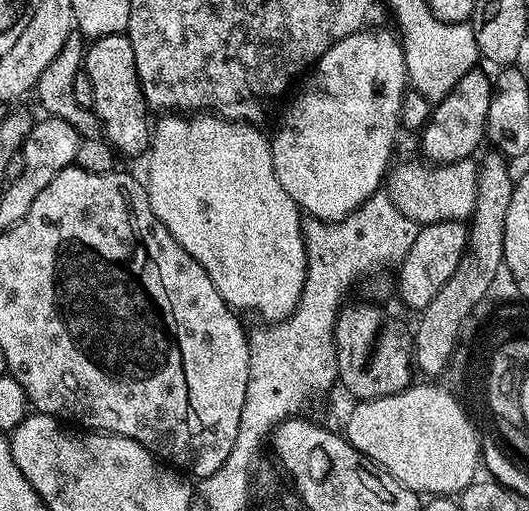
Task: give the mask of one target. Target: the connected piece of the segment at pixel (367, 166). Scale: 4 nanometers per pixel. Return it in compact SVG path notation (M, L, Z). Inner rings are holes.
M368 30L350 33L322 53L319 61L307 72L300 92L285 109L276 132L270 135L274 173L282 189L290 193L301 212L326 223L345 219L375 191L381 190L393 162L396 131L401 130L402 97L409 86L404 46L393 32L391 35L388 31Z

